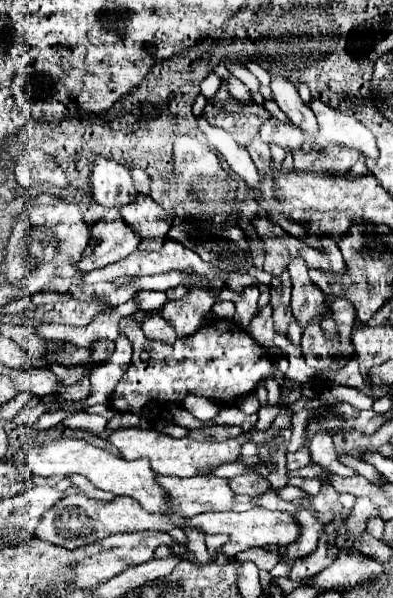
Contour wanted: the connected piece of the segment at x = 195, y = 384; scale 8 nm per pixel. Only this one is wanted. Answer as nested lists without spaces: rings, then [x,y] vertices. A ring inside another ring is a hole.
[[[134,317],[120,319],[120,333],[128,337],[134,353],[126,373],[118,381],[114,393],[110,395],[110,403],[116,411],[140,415],[142,409],[150,405],[150,401],[160,401],[156,405],[160,409],[166,409],[168,403],[180,405],[180,399],[186,397],[188,393],[196,393],[216,401],[232,401],[246,397],[260,383],[266,383],[268,379],[278,381],[278,385],[282,387],[282,401],[286,405],[302,397],[300,385],[282,375],[276,369],[274,361],[268,357],[266,349],[260,347],[254,339],[250,339],[250,335],[236,321],[226,321],[226,319],[208,321],[196,333],[180,337],[180,341],[176,341],[174,345],[166,345],[160,341],[146,341],[142,325]],[[142,349],[150,351],[150,357],[146,361],[140,359]]]

